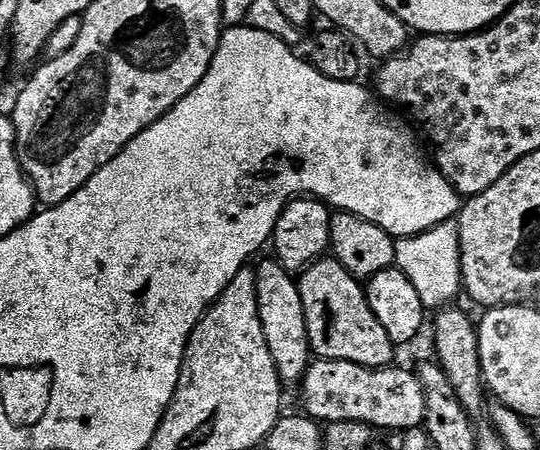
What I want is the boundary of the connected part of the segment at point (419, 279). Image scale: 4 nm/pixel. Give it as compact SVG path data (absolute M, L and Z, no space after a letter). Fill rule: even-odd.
M456 221L443 222L421 234L412 234L406 238L396 239L395 266L396 269L403 272L403 276L407 276L407 280L411 280L411 284L415 284L415 292L419 292L419 298L423 301L427 310L435 312L454 303L451 301L456 298L457 294L460 295L463 288L461 281L461 245L458 240Z

